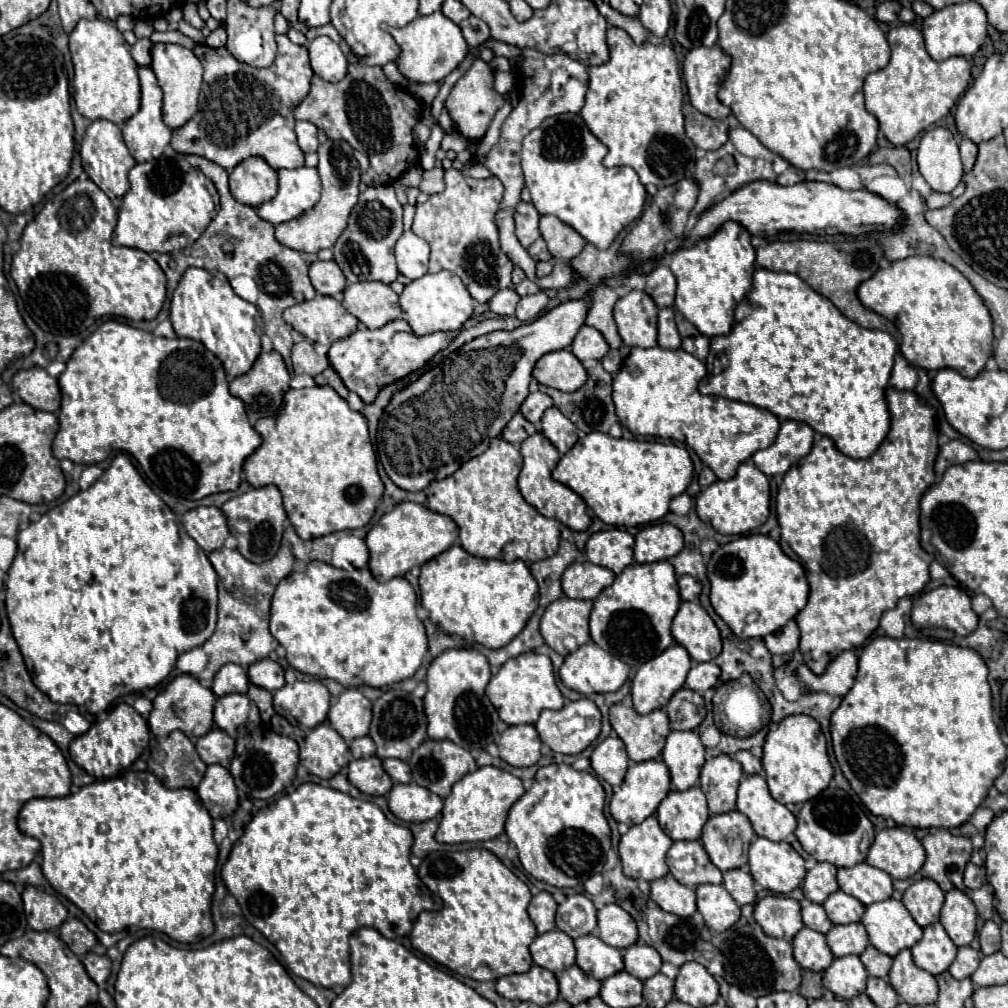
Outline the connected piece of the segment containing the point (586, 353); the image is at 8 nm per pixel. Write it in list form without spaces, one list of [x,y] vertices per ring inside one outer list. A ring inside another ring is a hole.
[[[582,325],[578,335],[574,337],[572,345],[570,345],[570,351],[580,359],[580,361],[588,361],[588,359],[596,359],[600,361],[606,353],[608,353],[608,343],[604,341],[602,333],[594,327],[588,327],[588,325]]]

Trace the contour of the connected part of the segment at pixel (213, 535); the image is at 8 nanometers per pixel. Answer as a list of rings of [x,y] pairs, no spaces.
[[[198,507],[182,517],[182,525],[186,533],[206,551],[220,549],[230,535],[224,513],[218,507]]]

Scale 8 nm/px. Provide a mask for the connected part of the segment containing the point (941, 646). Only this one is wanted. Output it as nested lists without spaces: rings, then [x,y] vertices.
[[[884,635],[872,639],[862,649],[858,657],[858,675],[856,675],[854,687],[842,699],[840,707],[832,713],[830,733],[832,733],[832,749],[836,755],[836,761],[844,777],[848,779],[850,787],[860,797],[860,801],[868,807],[868,811],[884,819],[894,819],[898,825],[918,827],[918,829],[930,829],[930,827],[954,829],[964,825],[972,817],[972,813],[978,809],[978,805],[986,799],[988,789],[992,787],[994,779],[1004,771],[1004,761],[1006,761],[1006,745],[1002,743],[998,727],[992,719],[992,695],[988,685],[988,667],[984,665],[984,659],[974,649],[958,647],[940,640],[933,641],[925,637],[892,639]]]

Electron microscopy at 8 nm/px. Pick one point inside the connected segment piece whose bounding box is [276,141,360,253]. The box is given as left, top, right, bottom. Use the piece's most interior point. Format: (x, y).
(319, 227)

